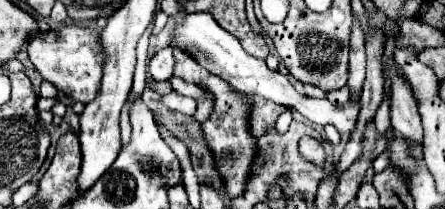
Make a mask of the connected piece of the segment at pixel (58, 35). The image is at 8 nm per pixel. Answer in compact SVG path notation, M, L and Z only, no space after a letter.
M62 26L60 30L40 32L38 36L30 38L28 56L44 80L74 96L74 100L86 105L98 96L104 58L100 38L92 30L80 26Z

